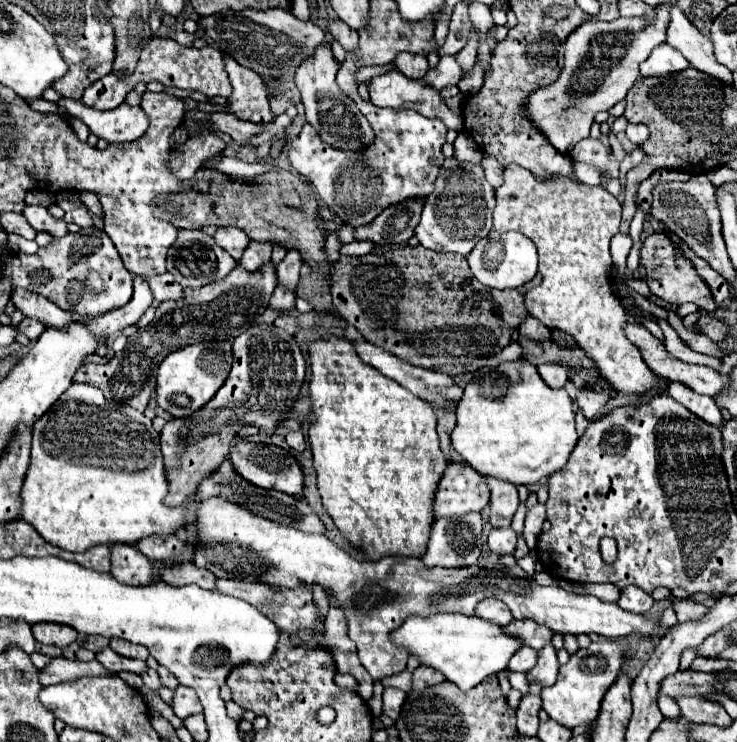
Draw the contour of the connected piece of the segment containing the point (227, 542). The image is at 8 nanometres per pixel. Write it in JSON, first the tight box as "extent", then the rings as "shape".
{"extent":[195,496,671,680],"shape":[[[219,496],[201,502],[201,508],[197,512],[197,526],[199,526],[199,540],[195,546],[195,566],[203,566],[211,570],[217,578],[231,578],[231,580],[243,580],[243,582],[261,582],[267,586],[275,588],[299,588],[299,586],[309,586],[313,588],[315,584],[323,586],[325,590],[331,590],[333,604],[345,612],[347,620],[347,636],[357,644],[359,650],[359,660],[367,668],[373,680],[393,676],[405,670],[407,666],[407,652],[403,648],[397,648],[389,644],[391,640],[387,638],[391,630],[399,628],[407,616],[421,614],[421,616],[431,616],[437,612],[459,612],[465,616],[475,616],[475,604],[479,604],[485,596],[495,596],[503,600],[515,620],[535,620],[537,624],[547,626],[549,630],[559,630],[563,634],[599,634],[605,638],[619,638],[619,636],[629,636],[631,632],[639,632],[643,636],[665,636],[671,628],[663,630],[661,622],[655,622],[647,616],[641,614],[631,614],[619,604],[605,604],[595,596],[583,596],[583,594],[573,594],[563,588],[551,588],[551,586],[539,586],[523,568],[513,566],[507,568],[503,564],[491,564],[491,566],[467,566],[467,568],[427,568],[419,558],[401,558],[401,556],[385,556],[377,562],[367,562],[367,560],[357,560],[343,548],[339,548],[335,542],[331,542],[327,536],[317,536],[317,534],[305,534],[295,528],[277,524],[273,520],[261,518],[251,514],[249,510],[231,504],[227,500],[221,500]]]}

